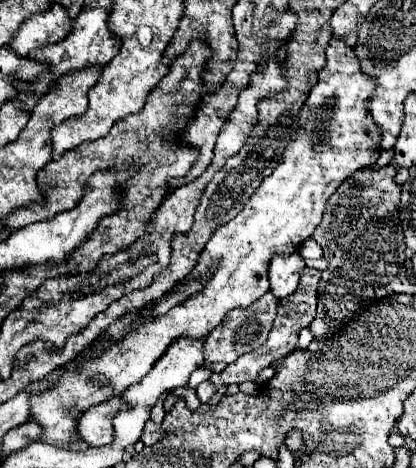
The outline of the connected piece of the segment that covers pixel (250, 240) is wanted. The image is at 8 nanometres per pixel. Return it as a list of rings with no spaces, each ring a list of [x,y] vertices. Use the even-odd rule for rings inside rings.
[[[332,37],[326,49],[326,67],[320,69],[318,81],[312,87],[304,107],[300,109],[300,131],[296,133],[296,139],[284,149],[278,167],[250,195],[244,209],[230,223],[216,229],[212,239],[206,243],[190,277],[206,273],[206,267],[214,259],[218,259],[220,265],[206,283],[204,291],[190,295],[184,303],[172,307],[166,315],[150,319],[98,359],[86,359],[84,371],[68,375],[68,379],[64,379],[56,391],[36,395],[36,403],[32,403],[30,415],[36,415],[36,419],[48,427],[48,435],[40,441],[52,443],[56,447],[66,445],[70,439],[78,437],[78,431],[76,423],[72,423],[72,419],[68,419],[60,407],[70,407],[76,403],[80,411],[86,411],[104,399],[120,395],[124,387],[138,383],[152,369],[172,339],[180,335],[208,335],[222,323],[228,311],[236,307],[246,309],[268,291],[270,259],[278,253],[292,253],[304,239],[312,237],[312,231],[320,225],[324,205],[336,187],[356,169],[374,165],[378,161],[382,131],[368,111],[374,93],[376,83],[372,77],[362,73],[354,47],[348,47],[344,39]],[[92,375],[104,375],[108,385],[102,389],[94,387],[88,381]]]

